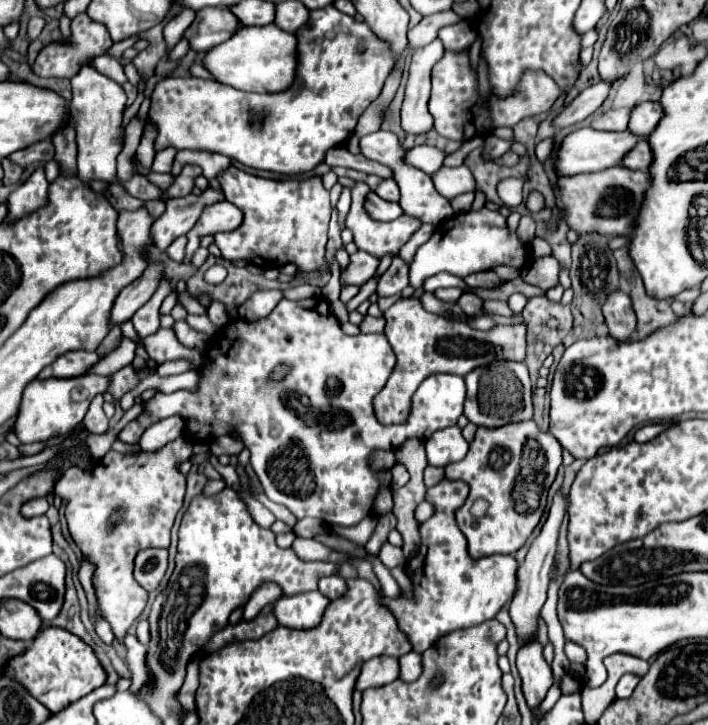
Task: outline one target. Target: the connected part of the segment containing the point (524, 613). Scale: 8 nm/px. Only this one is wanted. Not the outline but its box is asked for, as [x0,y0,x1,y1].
[509,489,567,641]

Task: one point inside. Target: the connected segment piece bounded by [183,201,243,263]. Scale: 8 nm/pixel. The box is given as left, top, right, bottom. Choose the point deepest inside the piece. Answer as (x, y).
(223, 216)

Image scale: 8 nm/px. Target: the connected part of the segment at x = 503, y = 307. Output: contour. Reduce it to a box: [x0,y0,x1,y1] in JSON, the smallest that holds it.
[483,301,513,317]

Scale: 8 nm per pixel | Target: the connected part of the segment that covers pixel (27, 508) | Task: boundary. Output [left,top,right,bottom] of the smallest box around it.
[21,499,49,518]

